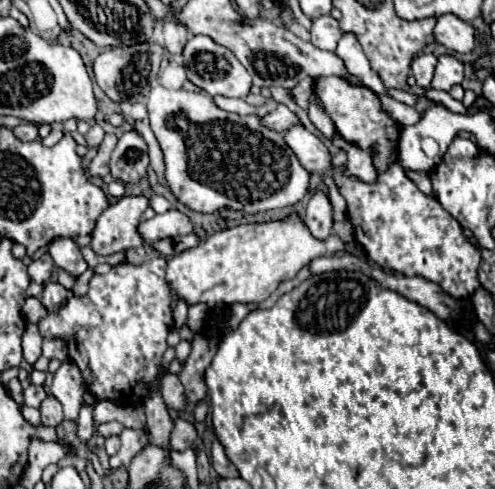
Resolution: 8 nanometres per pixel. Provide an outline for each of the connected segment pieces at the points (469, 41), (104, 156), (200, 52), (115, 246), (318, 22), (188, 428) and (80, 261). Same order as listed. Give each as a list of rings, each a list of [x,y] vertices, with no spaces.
[[[443,15],[435,25],[435,41],[445,45],[449,51],[471,53],[475,47],[473,27],[455,15]]]
[[[107,133],[103,143],[99,145],[97,155],[93,157],[91,165],[89,165],[89,175],[93,177],[105,177],[109,175],[109,157],[111,157],[111,143],[117,143],[117,137],[113,133]]]
[[[195,35],[193,39],[189,39],[189,43],[183,49],[183,63],[187,69],[189,81],[213,97],[215,95],[225,95],[225,97],[247,97],[249,95],[251,75],[247,73],[247,69],[237,61],[237,57],[229,49],[217,45],[213,39],[205,35]]]
[[[125,195],[109,205],[95,223],[91,247],[99,255],[111,255],[129,247],[141,247],[143,239],[137,231],[143,211],[149,207],[145,195]]]
[[[321,15],[311,21],[311,43],[325,51],[335,51],[341,39],[339,23],[331,15]]]
[[[175,417],[175,427],[171,431],[171,449],[175,451],[185,451],[189,447],[193,447],[197,439],[197,429],[193,423],[181,419],[181,417]]]
[[[69,237],[55,239],[53,243],[49,243],[49,253],[55,265],[65,269],[73,277],[79,277],[87,269],[87,263],[81,255],[81,247],[75,243],[75,239],[69,239]]]

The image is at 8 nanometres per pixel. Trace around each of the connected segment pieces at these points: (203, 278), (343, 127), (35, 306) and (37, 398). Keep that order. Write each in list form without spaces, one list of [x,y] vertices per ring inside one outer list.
[[[291,213],[281,221],[241,223],[209,235],[207,241],[167,261],[167,281],[171,283],[171,291],[189,305],[199,301],[209,307],[231,305],[237,301],[261,303],[277,289],[281,281],[293,279],[311,259],[333,255],[343,249],[345,243],[337,235],[329,235],[329,239],[323,241],[313,239],[299,215]]]
[[[331,77],[331,79],[317,79],[315,81],[315,93],[321,101],[321,105],[327,109],[331,115],[337,131],[351,143],[363,147],[363,149],[373,149],[373,165],[377,171],[385,171],[391,163],[395,163],[395,147],[399,141],[399,125],[381,109],[379,97],[359,85],[349,85],[345,79]]]
[[[27,297],[25,305],[23,305],[23,315],[25,315],[27,323],[37,323],[45,315],[45,309],[43,309],[43,305],[41,305],[39,299]]]
[[[29,385],[29,387],[23,391],[25,405],[29,405],[29,407],[39,407],[45,397],[47,397],[47,393],[45,393],[45,389],[39,387],[39,385]]]

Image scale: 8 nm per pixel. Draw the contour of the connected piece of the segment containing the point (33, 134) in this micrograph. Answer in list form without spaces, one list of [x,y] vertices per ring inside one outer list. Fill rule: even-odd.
[[[21,123],[13,131],[15,131],[15,135],[21,141],[35,141],[35,139],[39,139],[39,131],[37,131],[37,125],[35,123]]]

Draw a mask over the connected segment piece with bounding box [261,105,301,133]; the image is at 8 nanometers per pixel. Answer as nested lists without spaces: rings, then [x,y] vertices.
[[[279,105],[273,113],[265,115],[263,119],[263,125],[273,129],[273,131],[279,131],[279,133],[285,133],[289,131],[289,127],[295,127],[295,125],[301,125],[301,121],[297,119],[297,115],[293,111],[289,111],[285,105]]]

